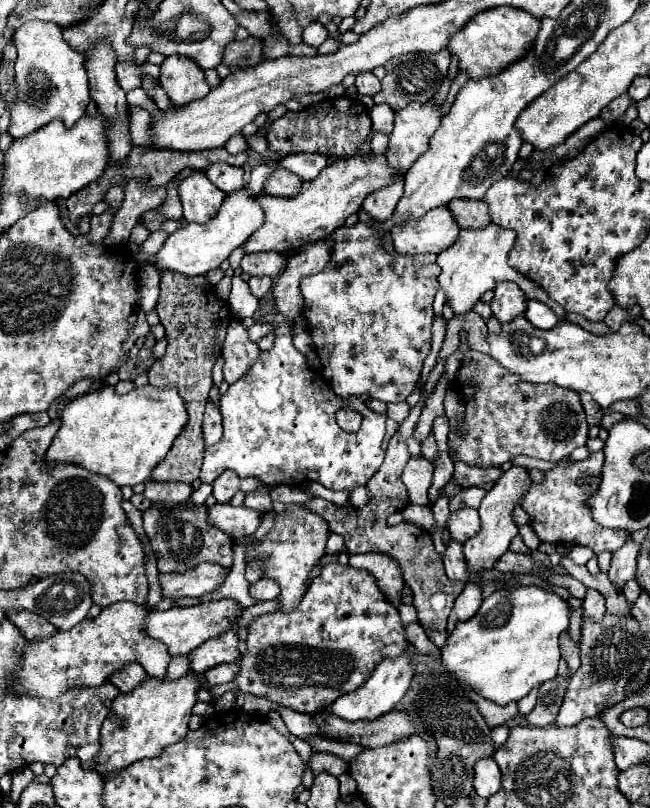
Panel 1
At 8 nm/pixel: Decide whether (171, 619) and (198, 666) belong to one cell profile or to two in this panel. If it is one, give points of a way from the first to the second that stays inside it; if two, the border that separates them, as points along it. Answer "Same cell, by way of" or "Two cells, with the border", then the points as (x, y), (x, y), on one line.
Two cells, with the border (187, 656), (192, 653), (192, 650), (204, 645), (204, 642), (207, 642), (209, 639), (220, 637), (222, 634), (236, 629)

